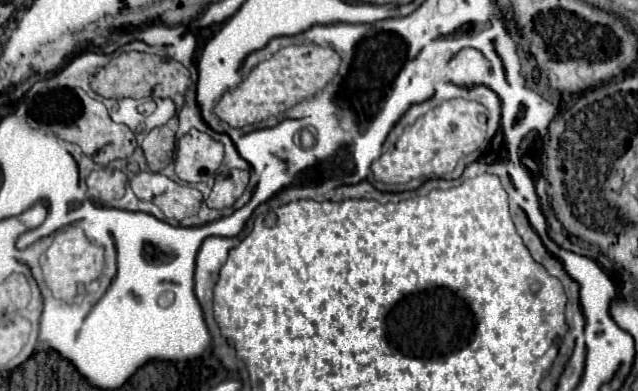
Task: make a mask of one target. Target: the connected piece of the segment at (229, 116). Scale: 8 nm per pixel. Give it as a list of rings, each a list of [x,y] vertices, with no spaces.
[[[301,44],[301,46],[287,46],[275,52],[269,60],[259,62],[249,78],[245,78],[235,90],[225,92],[223,98],[215,106],[215,116],[227,122],[231,128],[243,128],[277,116],[287,108],[293,108],[301,100],[319,92],[337,72],[339,68],[339,54],[331,48],[315,46],[315,44]]]

